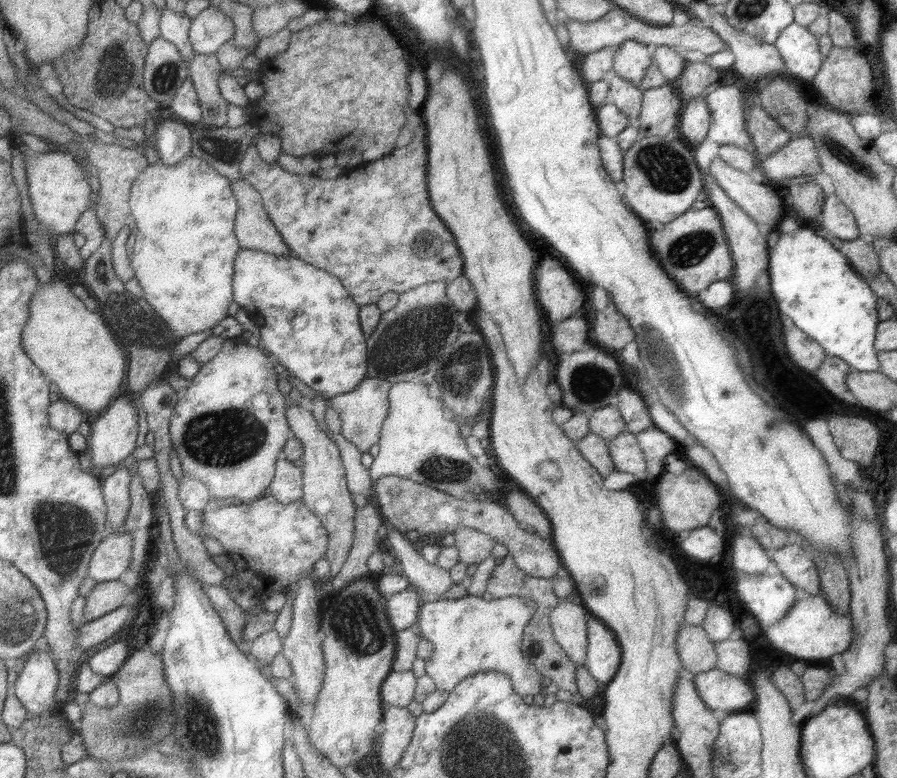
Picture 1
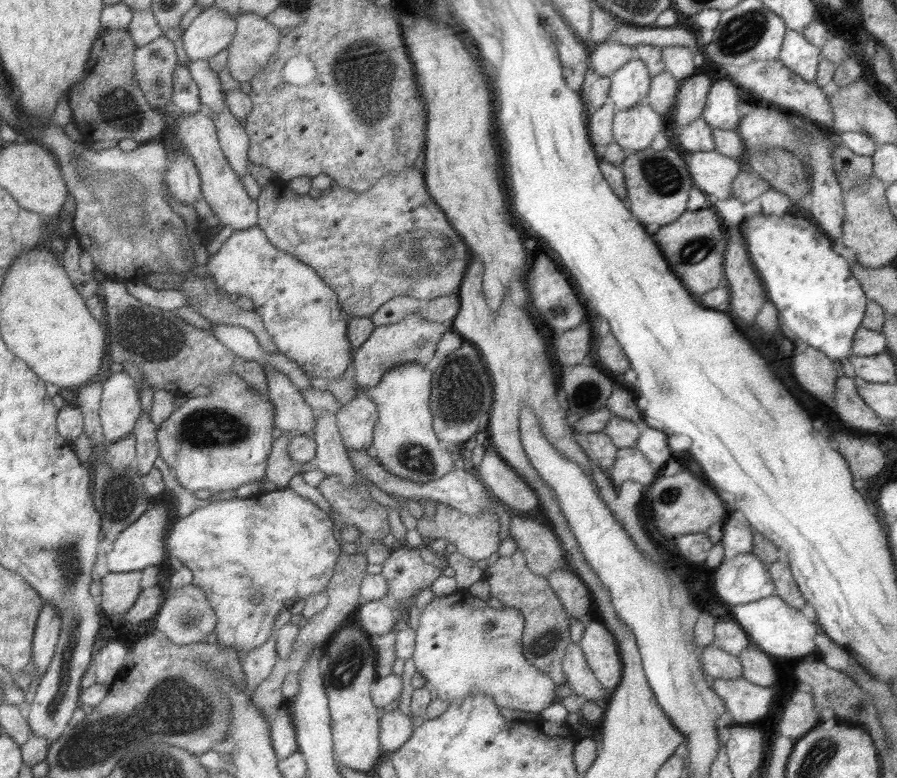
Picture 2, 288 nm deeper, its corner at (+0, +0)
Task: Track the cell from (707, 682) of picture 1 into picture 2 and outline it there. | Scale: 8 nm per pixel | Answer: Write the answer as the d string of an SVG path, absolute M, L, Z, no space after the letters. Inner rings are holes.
M715 678L715 682L711 682L711 688L717 692L719 698L723 698L727 712L733 716L733 722L747 726L757 724L765 718L775 692L773 688L757 686L745 678Z

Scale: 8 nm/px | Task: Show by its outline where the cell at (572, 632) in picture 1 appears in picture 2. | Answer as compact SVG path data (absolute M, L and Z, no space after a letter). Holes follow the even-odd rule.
M573 642L567 644L563 656L563 672L567 678L565 684L571 688L573 694L577 694L579 700L595 700L599 704L609 702L609 692L599 684L593 670L587 666L581 646L575 646Z

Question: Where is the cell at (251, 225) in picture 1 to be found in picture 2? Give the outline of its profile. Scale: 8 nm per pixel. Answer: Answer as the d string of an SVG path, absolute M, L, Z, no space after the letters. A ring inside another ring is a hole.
M195 112L195 114L181 114L179 120L175 120L175 126L171 130L175 134L177 144L181 144L179 150L185 150L191 156L191 162L201 178L201 194L203 200L209 204L209 208L219 216L223 226L231 226L235 230L247 230L257 224L257 202L249 198L241 178L229 168L225 154L221 150L219 138L217 138L217 126L213 118L207 114Z

